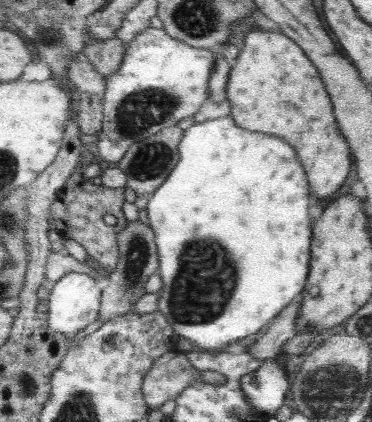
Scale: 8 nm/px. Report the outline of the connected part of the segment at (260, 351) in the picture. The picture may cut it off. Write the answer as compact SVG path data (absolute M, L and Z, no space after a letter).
M301 295L295 297L269 323L267 332L255 342L249 353L259 361L275 359L282 352L282 345L295 336L295 320L297 319Z

